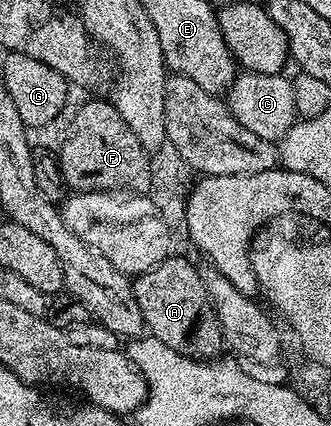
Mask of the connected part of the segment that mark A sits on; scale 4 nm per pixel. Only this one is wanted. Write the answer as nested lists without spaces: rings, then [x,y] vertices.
[[[169,255],[156,264],[155,269],[137,273],[131,278],[138,311],[142,311],[144,328],[166,347],[174,347],[182,355],[193,359],[216,359],[225,348],[222,327],[214,311],[214,303],[206,291],[204,274],[184,257]]]

